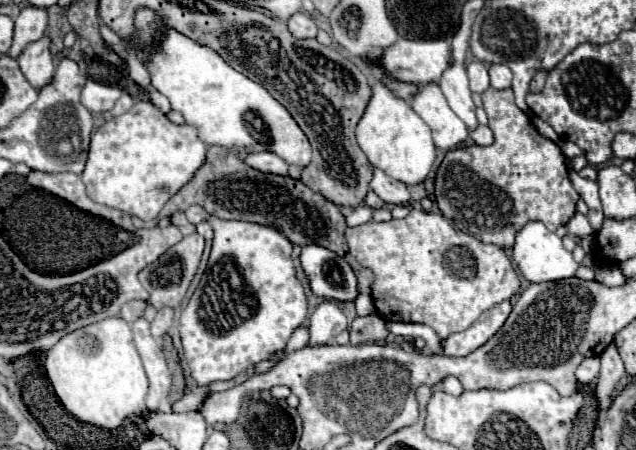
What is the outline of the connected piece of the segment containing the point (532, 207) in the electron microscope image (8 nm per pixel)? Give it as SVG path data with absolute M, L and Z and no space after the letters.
M489 87L483 93L483 109L489 117L489 127L495 135L495 143L491 147L459 147L445 155L435 175L435 195L441 213L451 219L463 233L503 249L515 245L515 235L529 221L541 221L549 231L555 231L559 225L567 225L567 221L575 215L577 191L571 185L561 149L537 133L531 119L513 103L513 89L499 91Z

